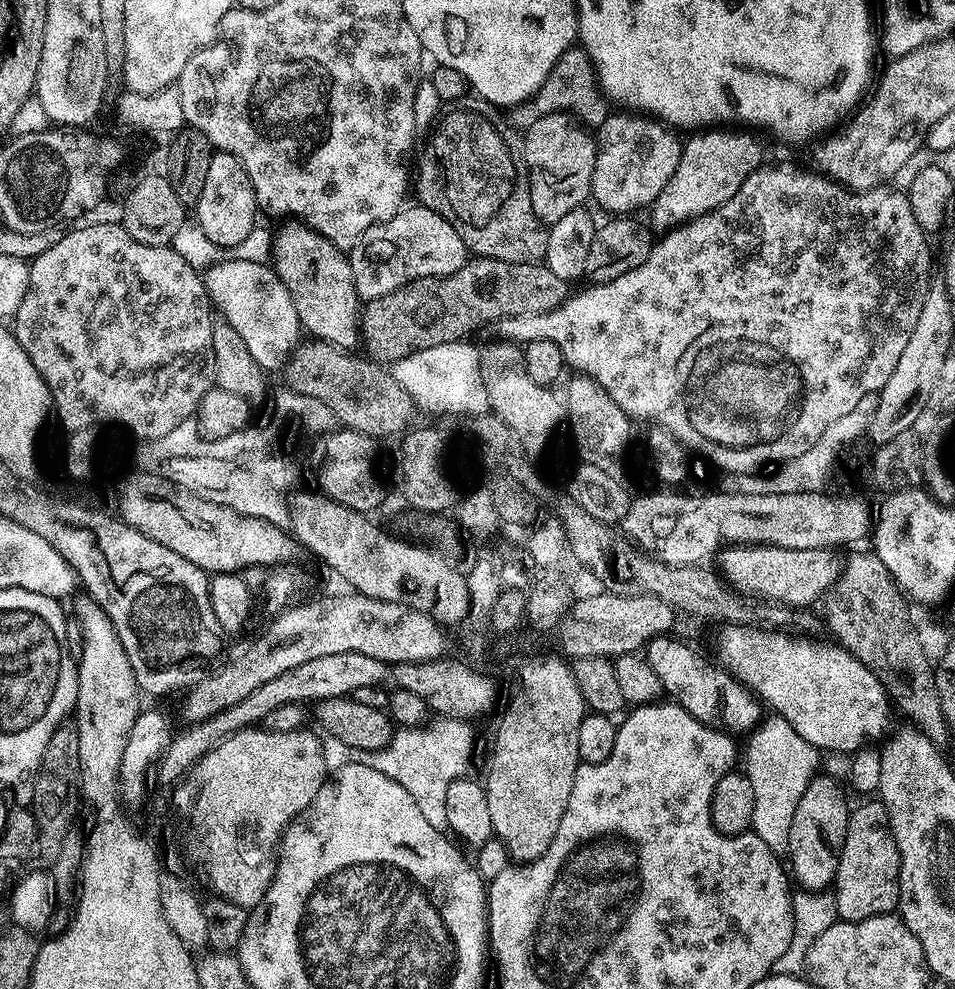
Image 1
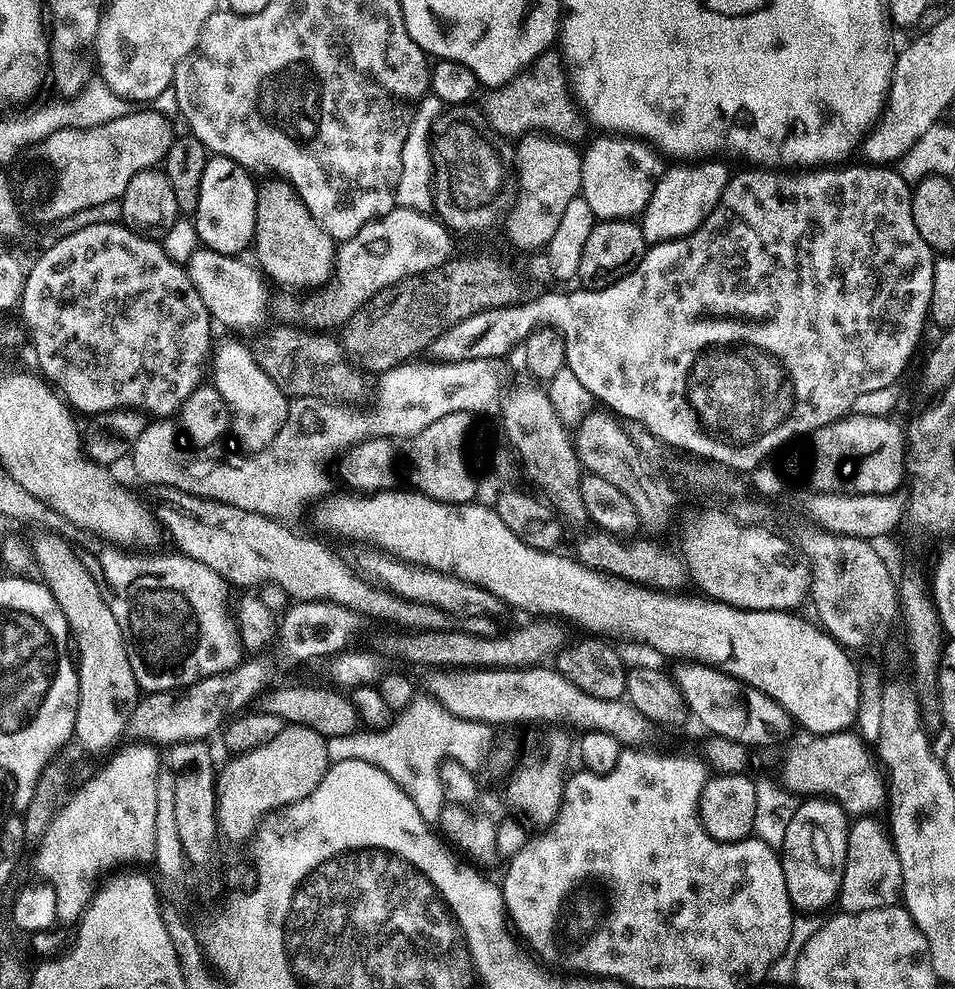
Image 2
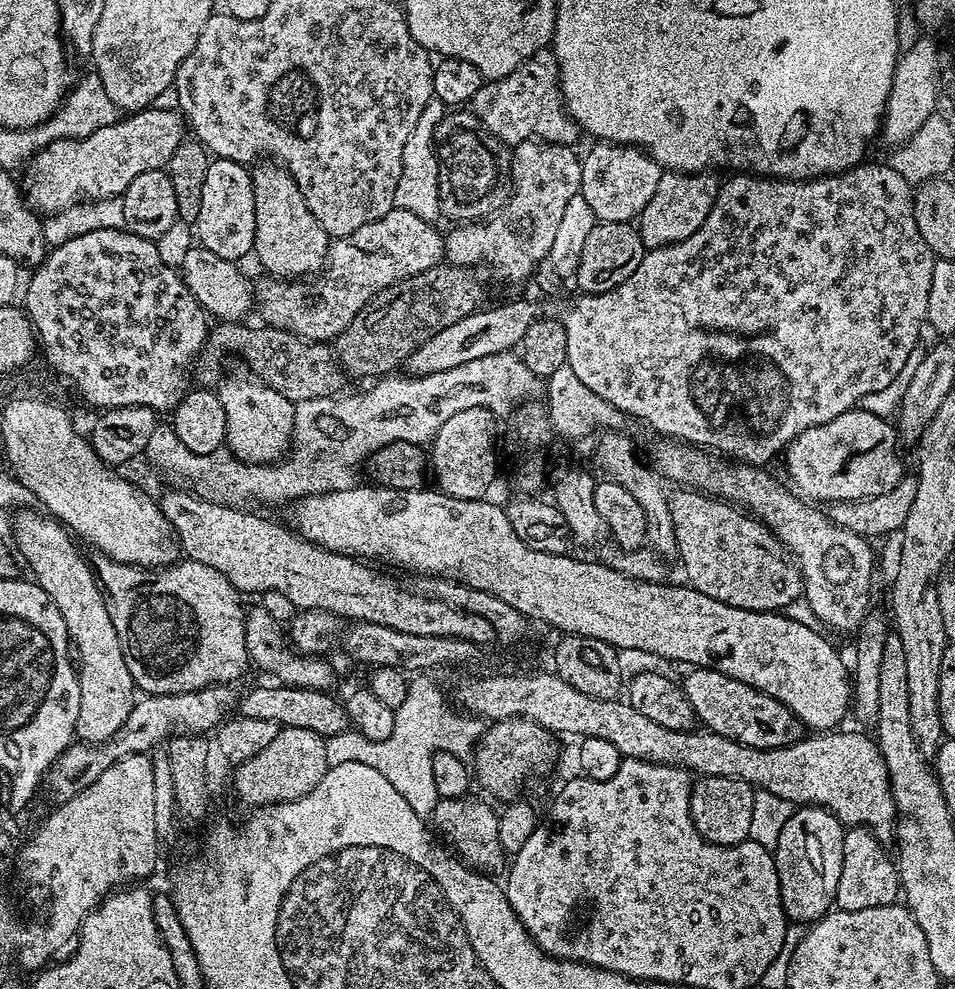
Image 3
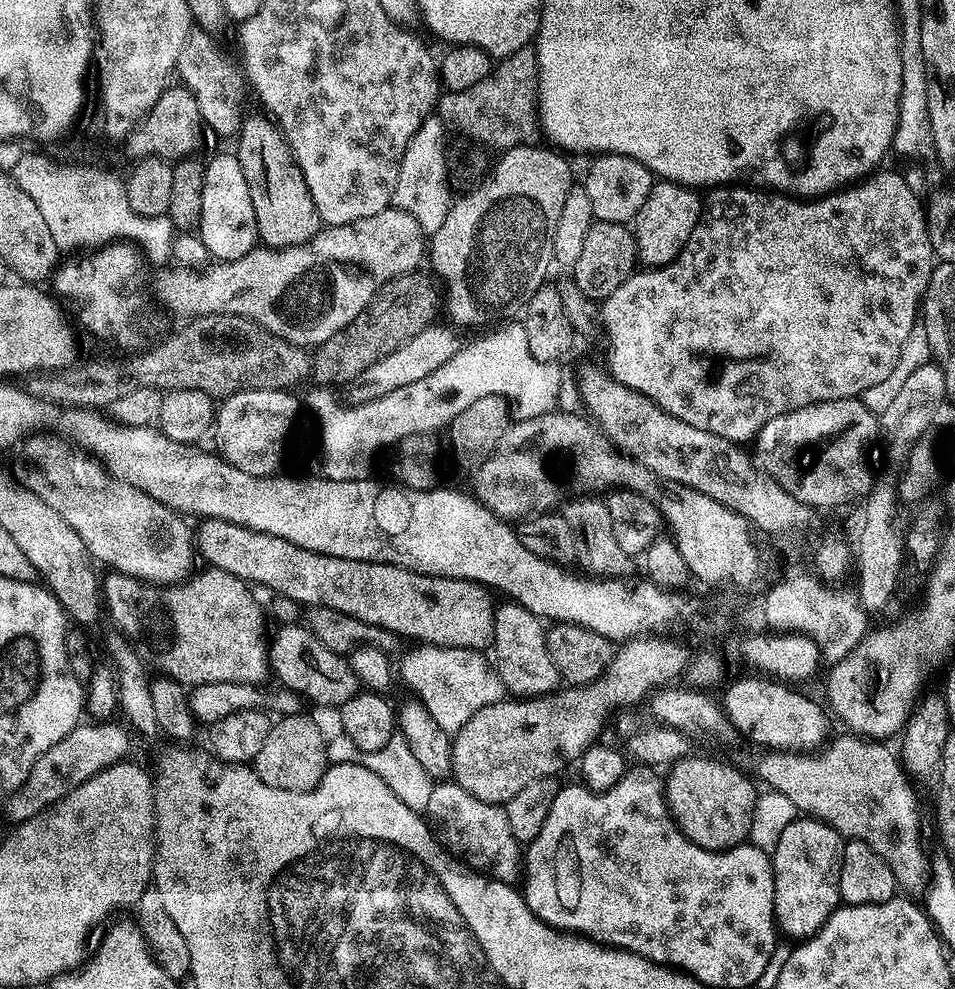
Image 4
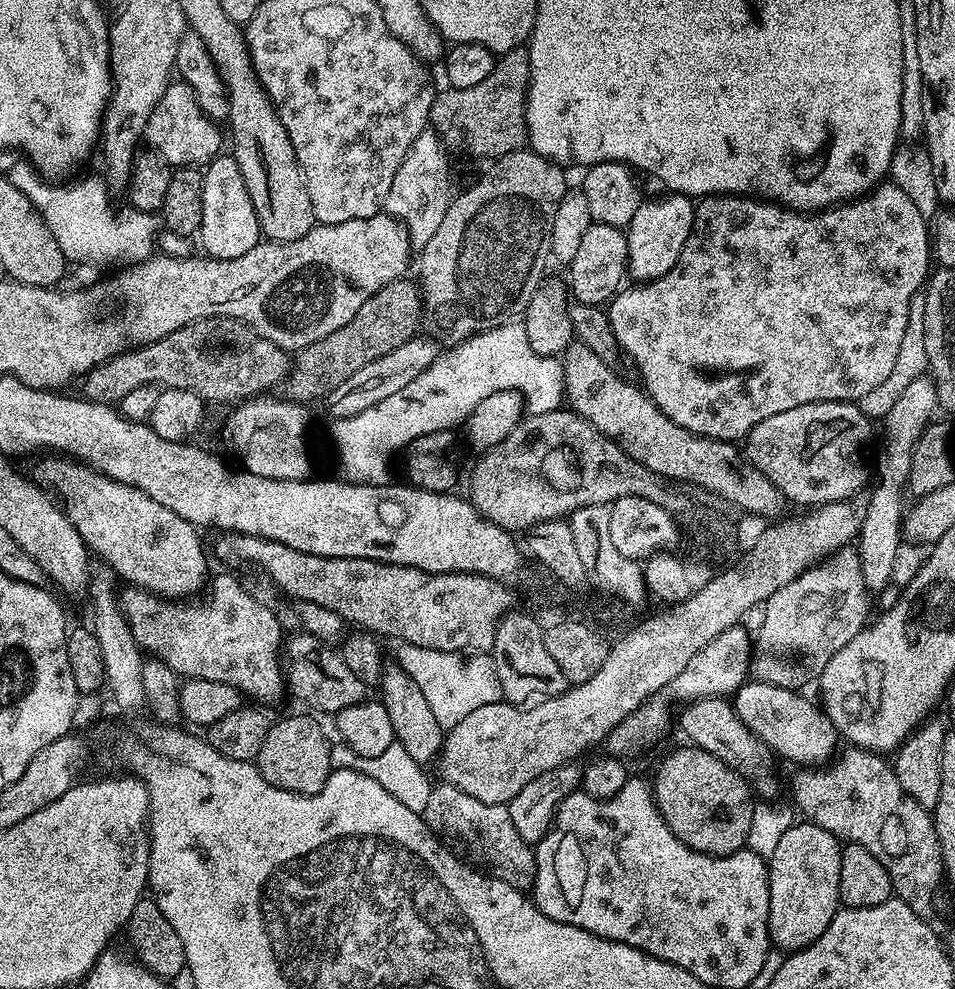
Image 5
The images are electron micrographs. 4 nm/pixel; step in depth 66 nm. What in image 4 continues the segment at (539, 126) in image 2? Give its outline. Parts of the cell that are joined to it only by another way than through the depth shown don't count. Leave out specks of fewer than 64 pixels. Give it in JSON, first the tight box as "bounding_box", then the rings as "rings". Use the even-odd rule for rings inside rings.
{"bounding_box":[438,47,541,150],"rings":[[[535,47],[505,56],[488,77],[461,92],[445,91],[438,101],[438,115],[445,125],[465,132],[469,141],[489,149],[507,150],[533,143],[538,129],[538,97],[541,95],[540,70]]]}

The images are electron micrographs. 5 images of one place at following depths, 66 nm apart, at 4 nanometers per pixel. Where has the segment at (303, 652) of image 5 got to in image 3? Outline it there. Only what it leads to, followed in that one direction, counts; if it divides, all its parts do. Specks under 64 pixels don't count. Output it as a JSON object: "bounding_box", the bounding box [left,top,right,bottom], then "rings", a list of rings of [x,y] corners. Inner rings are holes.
{"bounding_box":[244,607,336,692],"rings":[[[249,607],[244,618],[244,625],[246,626],[246,646],[251,663],[255,667],[257,664],[262,671],[269,672],[273,676],[271,677],[273,681],[289,684],[295,688],[313,688],[319,692],[335,689],[336,672],[332,669],[328,658],[320,654],[295,651],[286,635],[285,625],[272,618],[263,607]]]}

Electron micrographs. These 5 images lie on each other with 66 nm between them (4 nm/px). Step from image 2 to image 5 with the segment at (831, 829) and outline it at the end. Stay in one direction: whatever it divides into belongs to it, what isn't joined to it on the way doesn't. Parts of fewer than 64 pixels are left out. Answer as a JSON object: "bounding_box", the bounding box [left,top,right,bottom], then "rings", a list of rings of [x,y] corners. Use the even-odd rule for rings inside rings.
{"bounding_box":[767,822,842,954],"rings":[[[796,822],[782,839],[774,854],[767,857],[768,881],[770,882],[770,918],[768,919],[768,934],[771,943],[777,949],[791,954],[810,946],[823,934],[826,926],[836,917],[842,905],[840,902],[840,853],[842,844],[834,834],[819,828],[811,822]]]}

